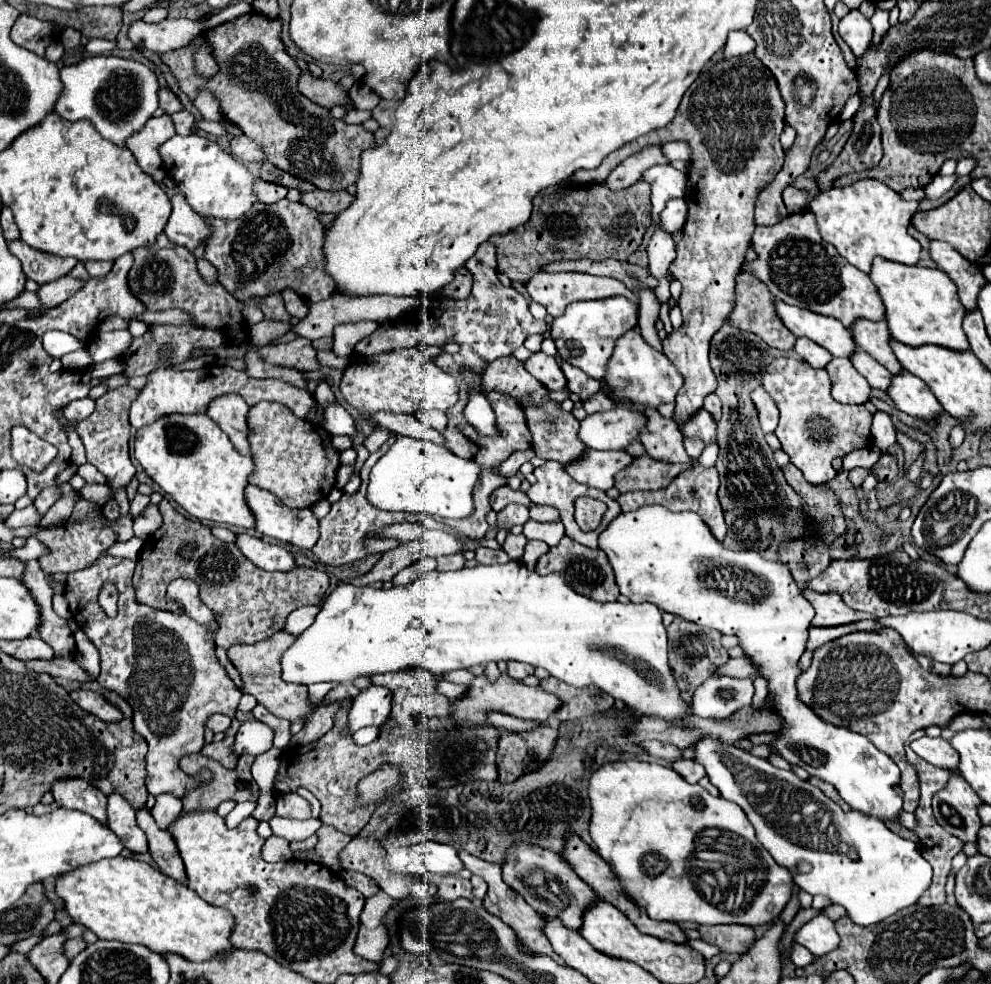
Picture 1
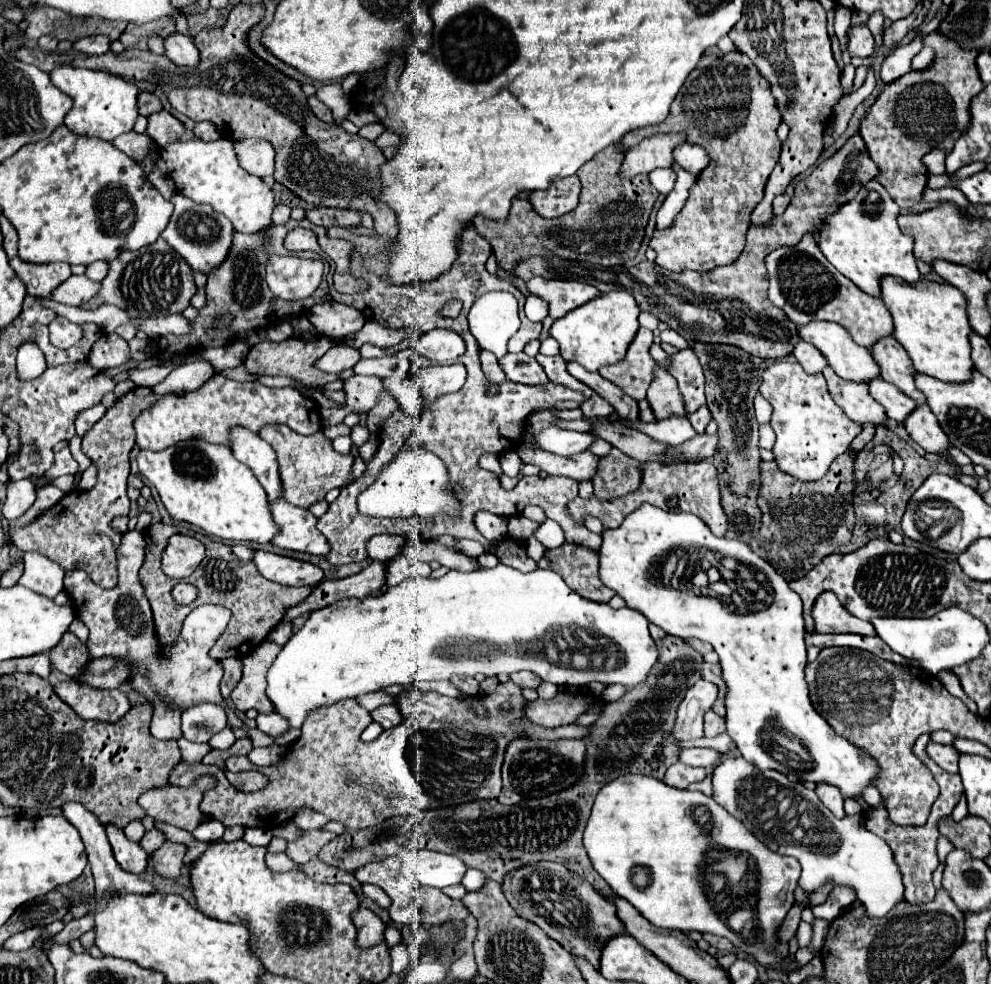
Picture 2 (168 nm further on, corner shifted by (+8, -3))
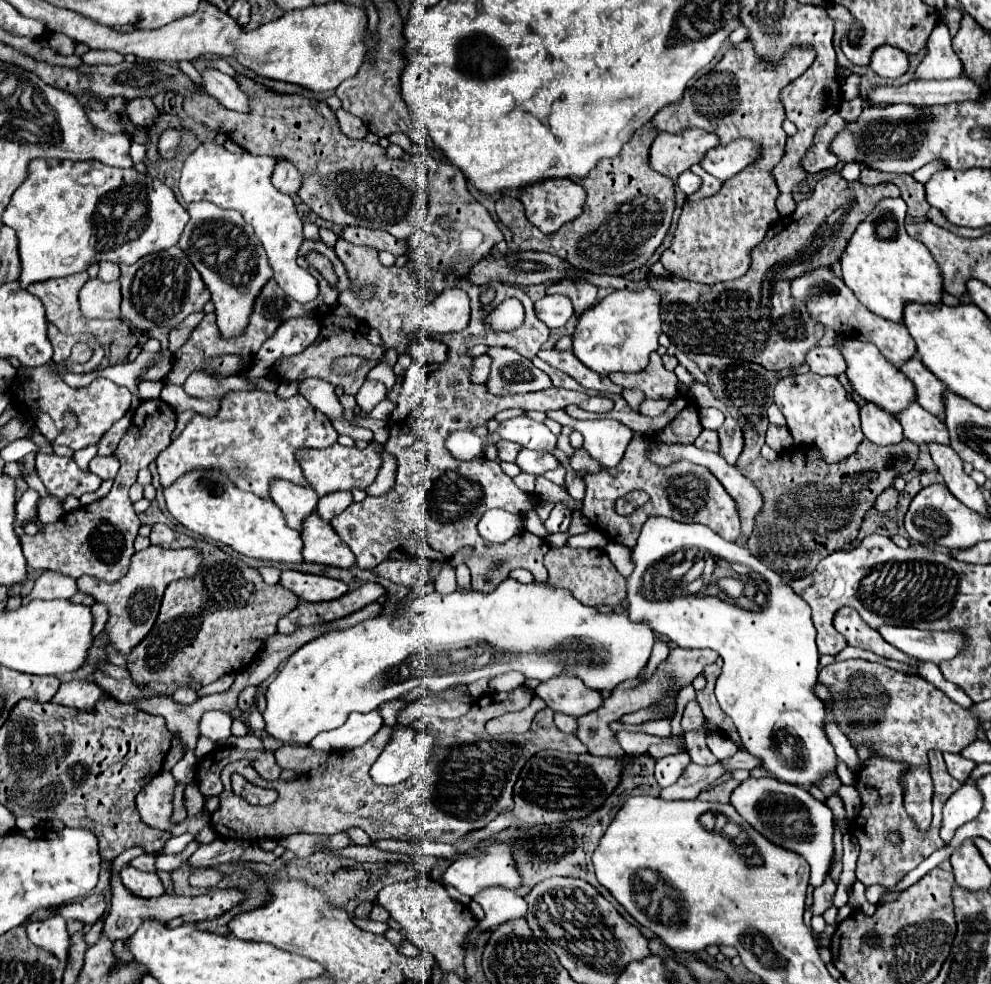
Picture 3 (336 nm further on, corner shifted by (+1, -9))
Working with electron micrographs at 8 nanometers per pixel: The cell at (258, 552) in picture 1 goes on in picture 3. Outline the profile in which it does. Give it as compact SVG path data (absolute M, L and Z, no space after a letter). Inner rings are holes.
M284 569L280 571L280 585L296 593L304 601L330 601L348 591L348 585L330 579L324 575L312 575L312 573L302 573L302 571L292 571Z

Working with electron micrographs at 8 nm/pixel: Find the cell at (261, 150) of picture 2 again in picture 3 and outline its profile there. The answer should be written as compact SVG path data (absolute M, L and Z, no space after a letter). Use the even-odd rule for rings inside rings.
M276 157L276 169L272 173L272 185L282 193L296 193L300 187L300 173L290 161L284 161L284 157Z

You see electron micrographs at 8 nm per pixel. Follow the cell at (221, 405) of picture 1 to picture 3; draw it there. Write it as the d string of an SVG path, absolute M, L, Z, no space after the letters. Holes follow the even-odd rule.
M272 481L272 501L284 513L288 527L300 531L302 519L316 511L318 497L310 487L292 485L290 481Z

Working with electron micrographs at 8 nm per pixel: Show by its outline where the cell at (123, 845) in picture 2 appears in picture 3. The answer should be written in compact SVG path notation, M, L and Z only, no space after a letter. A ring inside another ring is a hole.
M130 863L122 867L120 877L122 877L122 883L128 889L132 889L134 895L140 895L140 897L160 897L164 893L162 881L160 881L160 877L156 873L144 873L144 871L132 867Z

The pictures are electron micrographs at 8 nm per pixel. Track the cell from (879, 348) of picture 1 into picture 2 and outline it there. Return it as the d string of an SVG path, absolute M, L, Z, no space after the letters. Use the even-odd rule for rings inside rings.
M889 337L889 339L881 339L881 343L877 343L877 347L871 349L873 357L877 357L877 365L881 367L881 375L885 381L897 385L905 395L909 395L911 399L915 399L917 403L925 401L925 395L915 387L915 367L907 355L907 351L903 349L903 345Z

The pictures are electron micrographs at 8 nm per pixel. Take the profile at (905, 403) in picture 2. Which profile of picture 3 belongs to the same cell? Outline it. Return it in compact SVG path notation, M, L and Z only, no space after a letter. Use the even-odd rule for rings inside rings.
M916 401L914 405L910 405L908 409L904 409L904 413L896 413L896 419L900 421L902 429L904 429L904 437L910 439L912 443L950 443L948 439L948 431L946 425L942 423L942 419L938 419L936 415L928 413L926 409L922 409Z

